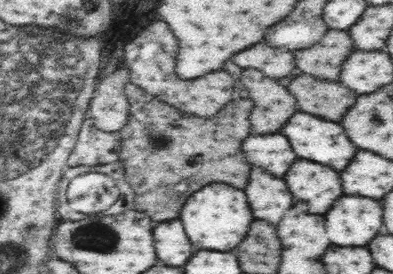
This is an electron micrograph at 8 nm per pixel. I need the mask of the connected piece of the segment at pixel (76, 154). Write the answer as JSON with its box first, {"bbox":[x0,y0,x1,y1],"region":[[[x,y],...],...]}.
{"bbox":[67,117,121,166],"region":[[[85,117],[76,144],[70,151],[67,166],[98,166],[116,162],[119,160],[121,140],[120,131],[104,132],[96,128],[92,117]]]}

